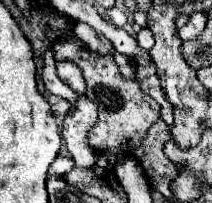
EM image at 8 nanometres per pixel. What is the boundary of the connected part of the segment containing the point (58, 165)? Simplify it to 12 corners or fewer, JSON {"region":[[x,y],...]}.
{"region":[[57,155],[51,169],[57,175],[65,175],[75,167],[67,155]]}

